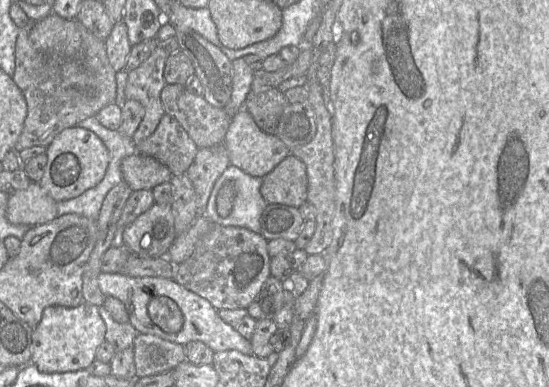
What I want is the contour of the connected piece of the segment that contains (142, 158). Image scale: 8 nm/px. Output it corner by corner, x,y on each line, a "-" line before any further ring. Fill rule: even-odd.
136,152
121,162
121,173
132,191
152,190
155,186
170,182
171,171
156,159

